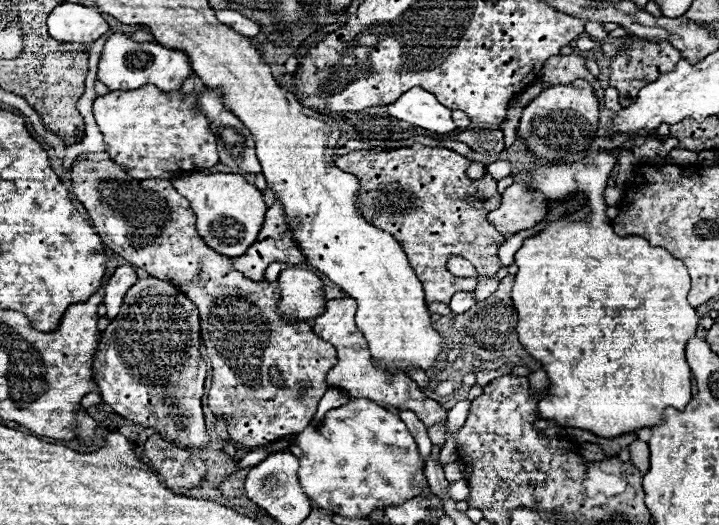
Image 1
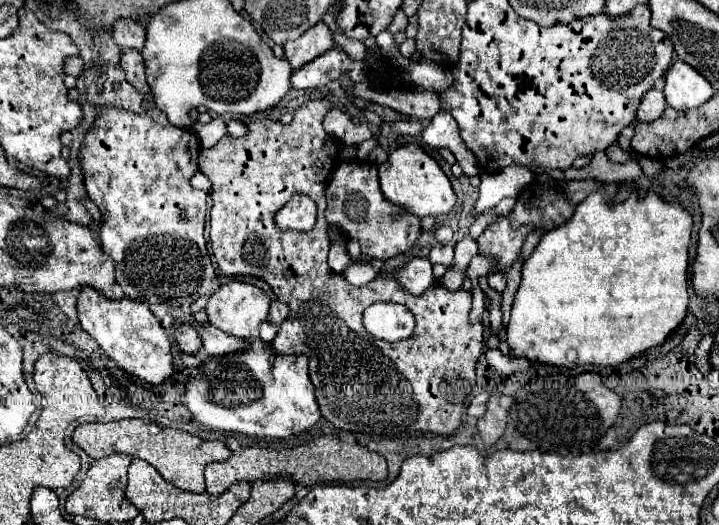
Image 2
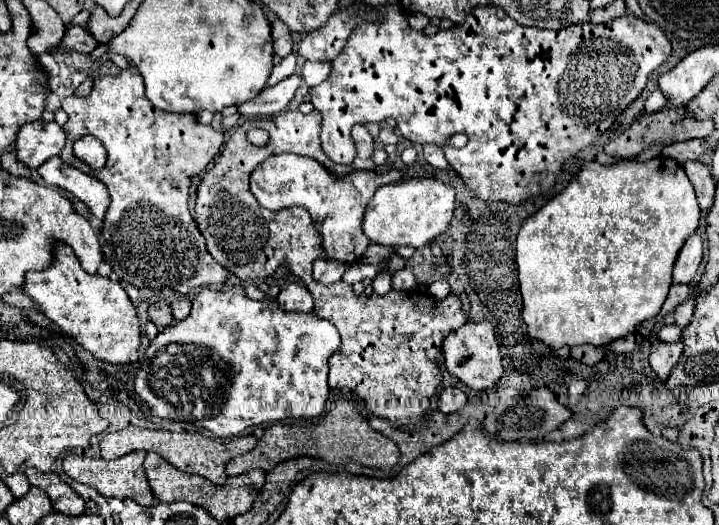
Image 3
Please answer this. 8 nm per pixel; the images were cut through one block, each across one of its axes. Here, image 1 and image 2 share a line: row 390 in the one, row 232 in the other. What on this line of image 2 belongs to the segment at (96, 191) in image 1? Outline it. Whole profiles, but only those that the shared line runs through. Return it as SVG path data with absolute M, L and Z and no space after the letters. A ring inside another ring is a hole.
M310 100L306 102L304 106L300 106L294 114L294 120L284 126L276 120L254 120L248 124L250 132L244 136L244 138L232 138L232 136L224 136L216 146L212 148L206 148L206 150L200 150L200 158L198 158L198 166L200 166L200 172L206 174L212 182L212 210L210 210L210 244L212 244L212 252L214 252L214 258L216 258L216 264L218 268L222 270L224 276L236 276L236 274L242 274L242 276L256 276L256 278L262 278L266 280L276 298L278 300L284 300L288 306L290 306L290 314L288 314L288 320L282 324L282 328L278 330L276 338L272 340L272 350L278 352L278 354L304 354L308 356L310 360L310 380L314 384L314 394L316 394L316 402L320 406L320 412L322 416L332 422L336 428L342 428L342 430L350 430L350 432L364 432L364 434L400 434L400 432L434 432L434 434L452 434L460 424L462 424L462 412L464 412L464 402L466 402L466 396L472 394L474 386L476 386L476 362L482 354L482 346L484 346L484 326L482 324L470 324L468 322L468 314L472 310L472 296L466 292L466 290L458 290L458 292L450 292L446 290L442 284L436 284L436 286L430 286L424 294L420 296L414 296L414 294L408 294L408 290L404 290L404 286L400 286L400 282L396 280L388 280L388 278L374 278L368 286L352 286L344 280L342 274L336 274L328 268L326 264L326 256L328 256L328 250L330 250L330 238L326 234L326 228L328 228L328 222L324 218L324 210L326 210L326 196L324 196L324 190L326 190L326 182L334 170L334 166L338 164L338 150L340 150L340 144L334 142L322 128L322 120L324 120L324 114L330 110L330 102L326 100ZM294 194L306 194L310 196L316 206L318 206L318 220L316 220L316 226L310 230L310 232L298 232L298 230L280 230L276 224L274 224L274 216L276 212L294 196ZM374 302L398 302L398 304L404 304L416 318L416 328L412 332L410 338L406 340L400 340L400 342L384 342L384 340L378 340L374 338L372 334L366 332L364 324L362 324L362 312L374 304Z

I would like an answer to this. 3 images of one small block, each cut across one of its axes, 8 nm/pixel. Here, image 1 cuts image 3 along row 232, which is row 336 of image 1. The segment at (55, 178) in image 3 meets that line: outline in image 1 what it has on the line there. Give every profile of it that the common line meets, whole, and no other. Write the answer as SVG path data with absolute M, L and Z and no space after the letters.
M122 264L106 284L106 316L112 320L118 310L120 314L102 332L96 350L94 380L102 400L122 418L144 428L154 428L176 446L206 448L210 436L204 424L202 394L208 366L200 356L198 310L174 284L156 280L154 276L136 280L134 266Z

